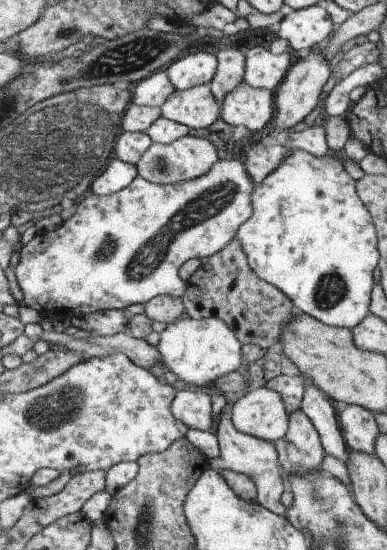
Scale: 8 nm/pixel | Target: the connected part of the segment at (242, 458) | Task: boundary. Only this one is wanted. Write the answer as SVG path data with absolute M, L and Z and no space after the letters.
M226 401L226 404L220 409L218 415L218 424L216 424L216 440L219 446L220 458L209 459L206 458L207 466L215 471L218 469L228 469L235 473L245 474L248 478L252 476L254 478L255 489L257 497L255 501L266 510L282 515L285 507L280 503L280 494L285 490L284 480L282 480L282 474L280 474L277 464L277 452L273 443L269 441L263 441L259 438L238 432L230 420L230 404Z

